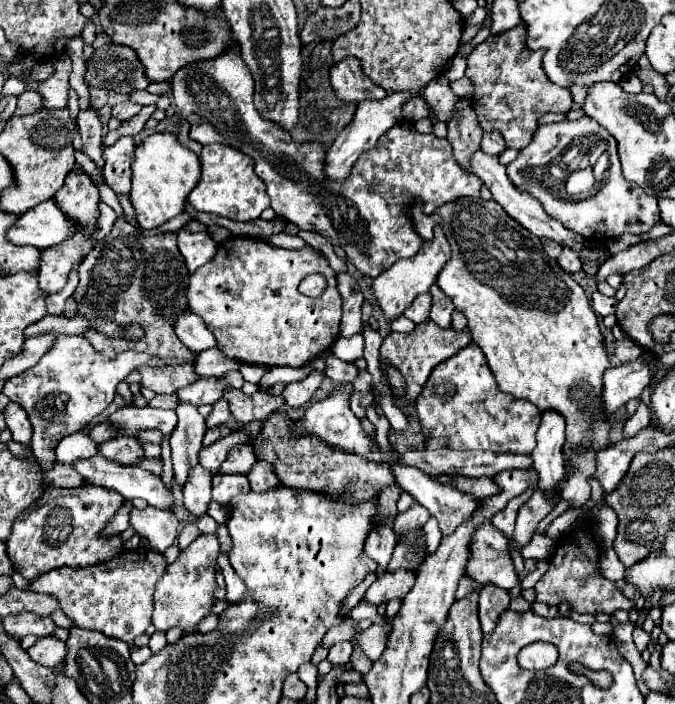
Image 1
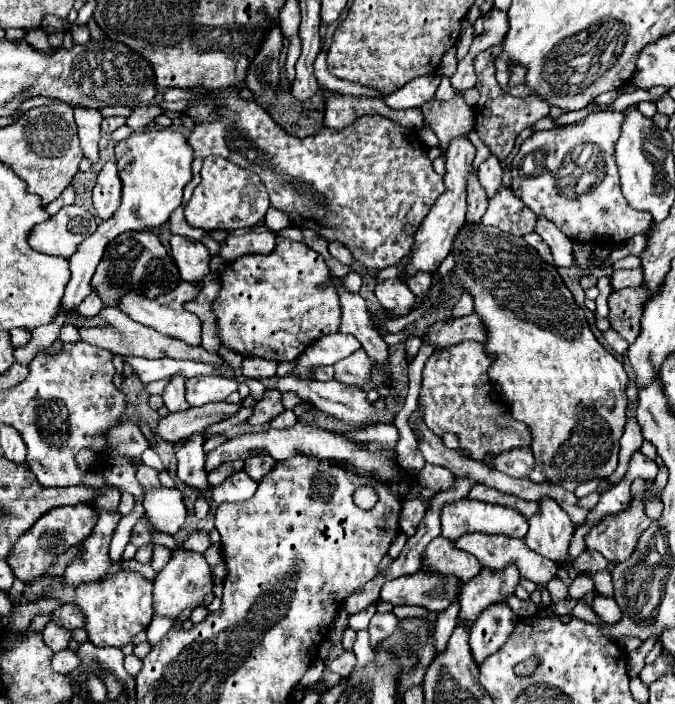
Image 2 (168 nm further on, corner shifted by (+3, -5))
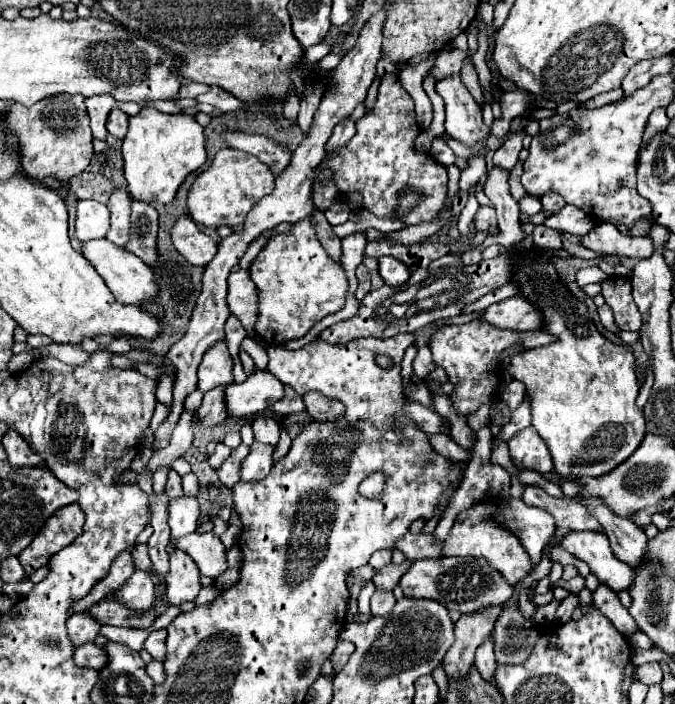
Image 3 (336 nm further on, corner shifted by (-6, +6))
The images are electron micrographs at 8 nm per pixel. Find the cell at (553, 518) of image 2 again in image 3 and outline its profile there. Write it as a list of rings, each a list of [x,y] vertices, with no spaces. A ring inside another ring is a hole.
[[[571,531],[561,541],[561,547],[565,547],[579,561],[585,561],[601,585],[607,585],[615,593],[631,589],[635,571],[611,553],[605,533]]]

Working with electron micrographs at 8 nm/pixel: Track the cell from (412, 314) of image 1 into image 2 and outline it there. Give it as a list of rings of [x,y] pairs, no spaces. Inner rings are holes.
[[[392,278],[392,280],[378,284],[376,286],[376,298],[384,306],[384,310],[388,310],[396,316],[410,314],[414,310],[414,304],[416,304],[416,296],[398,278]]]

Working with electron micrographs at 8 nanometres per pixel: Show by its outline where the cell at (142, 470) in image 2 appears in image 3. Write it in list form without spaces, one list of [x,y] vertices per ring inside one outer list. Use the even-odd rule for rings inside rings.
[[[171,469],[169,471],[169,479],[167,479],[167,485],[165,485],[165,493],[169,499],[177,499],[183,495],[183,489],[181,489],[181,477]]]

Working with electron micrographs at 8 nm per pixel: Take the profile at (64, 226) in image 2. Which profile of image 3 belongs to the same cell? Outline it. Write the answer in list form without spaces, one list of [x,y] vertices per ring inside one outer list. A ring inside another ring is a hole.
[[[79,201],[75,219],[75,237],[79,241],[105,237],[109,231],[109,207],[99,201]]]

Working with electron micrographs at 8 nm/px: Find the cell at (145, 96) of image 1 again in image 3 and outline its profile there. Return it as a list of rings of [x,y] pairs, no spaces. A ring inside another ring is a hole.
[[[211,87],[205,95],[199,95],[197,101],[199,103],[209,103],[209,105],[221,109],[223,113],[233,113],[233,111],[237,111],[243,105],[237,97],[233,97],[231,93],[223,91],[221,87]]]

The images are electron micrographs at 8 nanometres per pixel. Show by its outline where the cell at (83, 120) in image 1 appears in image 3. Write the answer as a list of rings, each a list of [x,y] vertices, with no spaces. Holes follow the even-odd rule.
[[[105,93],[105,95],[95,95],[95,97],[89,97],[85,101],[87,105],[87,113],[91,117],[91,129],[93,129],[93,137],[105,141],[107,137],[107,129],[105,129],[105,123],[107,123],[107,115],[111,113],[111,109],[115,107],[115,99]]]

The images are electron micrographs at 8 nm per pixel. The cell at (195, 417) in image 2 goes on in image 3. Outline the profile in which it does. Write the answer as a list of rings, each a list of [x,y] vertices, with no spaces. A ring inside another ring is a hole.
[[[255,371],[243,383],[227,387],[227,409],[231,417],[247,417],[267,411],[283,395],[283,383],[279,379],[269,371]]]

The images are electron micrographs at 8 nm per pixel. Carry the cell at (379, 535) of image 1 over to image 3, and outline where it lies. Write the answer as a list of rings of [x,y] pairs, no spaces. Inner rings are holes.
[[[391,549],[375,551],[375,553],[371,555],[371,559],[369,559],[369,565],[371,565],[373,569],[381,569],[381,567],[387,565],[387,563],[391,563]]]

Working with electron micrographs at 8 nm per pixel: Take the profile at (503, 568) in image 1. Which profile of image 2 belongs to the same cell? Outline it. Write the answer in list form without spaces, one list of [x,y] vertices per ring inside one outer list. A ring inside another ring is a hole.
[[[442,536],[428,544],[424,566],[436,568],[440,574],[446,576],[456,576],[462,584],[470,582],[482,570],[482,564],[476,556],[460,550],[452,540]]]

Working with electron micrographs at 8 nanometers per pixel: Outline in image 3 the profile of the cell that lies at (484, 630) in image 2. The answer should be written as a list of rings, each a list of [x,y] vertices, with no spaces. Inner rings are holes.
[[[491,637],[477,649],[475,653],[475,667],[477,671],[481,673],[481,677],[489,683],[493,683],[493,677],[495,677],[495,655],[493,655],[493,649],[491,649]]]

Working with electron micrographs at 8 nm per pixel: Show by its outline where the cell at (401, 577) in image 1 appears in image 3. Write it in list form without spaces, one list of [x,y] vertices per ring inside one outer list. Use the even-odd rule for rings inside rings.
[[[441,557],[441,559],[419,559],[411,565],[411,569],[399,581],[403,593],[407,597],[425,597],[435,599],[447,609],[455,609],[459,613],[475,613],[481,607],[505,605],[513,595],[513,585],[505,581],[505,577],[493,569],[487,561],[479,557]]]

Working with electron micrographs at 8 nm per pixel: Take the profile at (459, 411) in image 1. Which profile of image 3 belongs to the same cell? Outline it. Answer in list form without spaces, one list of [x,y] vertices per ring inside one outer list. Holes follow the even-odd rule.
[[[471,321],[471,323],[463,323],[463,325],[445,325],[441,327],[429,341],[431,353],[433,353],[433,361],[443,367],[449,375],[449,381],[455,385],[455,393],[451,395],[453,407],[459,413],[473,413],[477,411],[481,405],[489,403],[497,381],[501,381],[501,367],[499,367],[499,353],[511,345],[523,343],[525,347],[543,347],[553,343],[555,337],[547,331],[527,331],[527,333],[517,333],[517,331],[509,331],[509,329],[499,329],[493,327],[485,321]]]

